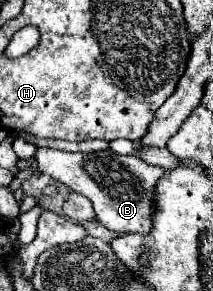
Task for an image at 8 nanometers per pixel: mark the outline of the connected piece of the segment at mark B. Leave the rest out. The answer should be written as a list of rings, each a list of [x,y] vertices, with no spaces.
[[[37,149],[35,161],[41,173],[51,175],[55,181],[71,187],[75,193],[85,195],[95,209],[97,219],[117,235],[121,233],[149,233],[153,191],[159,177],[165,173],[161,167],[147,165],[137,155],[121,157],[113,151],[95,153],[69,153],[59,149]]]

